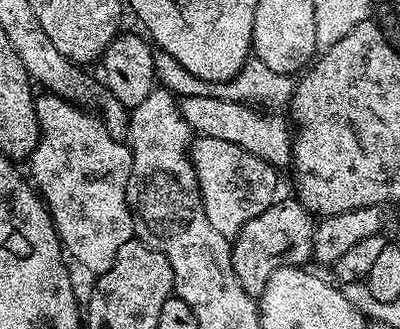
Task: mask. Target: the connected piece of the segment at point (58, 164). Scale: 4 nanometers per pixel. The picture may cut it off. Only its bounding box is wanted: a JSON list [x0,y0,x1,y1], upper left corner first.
[29,95,135,274]

